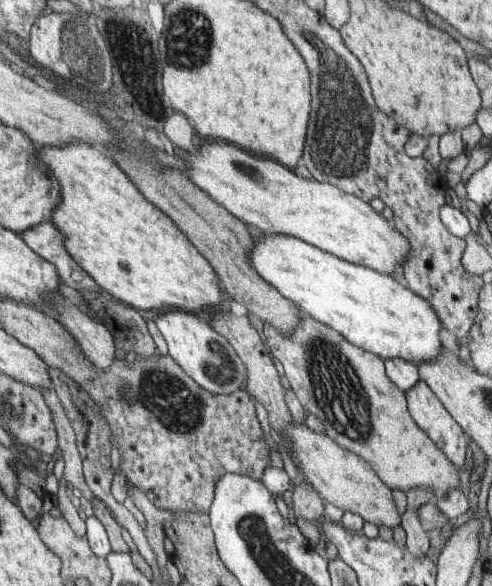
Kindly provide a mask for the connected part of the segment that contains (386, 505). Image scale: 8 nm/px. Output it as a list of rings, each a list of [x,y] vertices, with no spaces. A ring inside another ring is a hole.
[[[294,421],[294,426],[286,429],[292,459],[296,461],[300,473],[304,473],[305,480],[321,495],[321,498],[332,503],[343,512],[360,515],[366,522],[372,522],[378,527],[394,528],[401,522],[396,504],[392,496],[392,489],[380,480],[376,472],[360,456],[340,447],[325,433],[317,434],[304,424]]]

